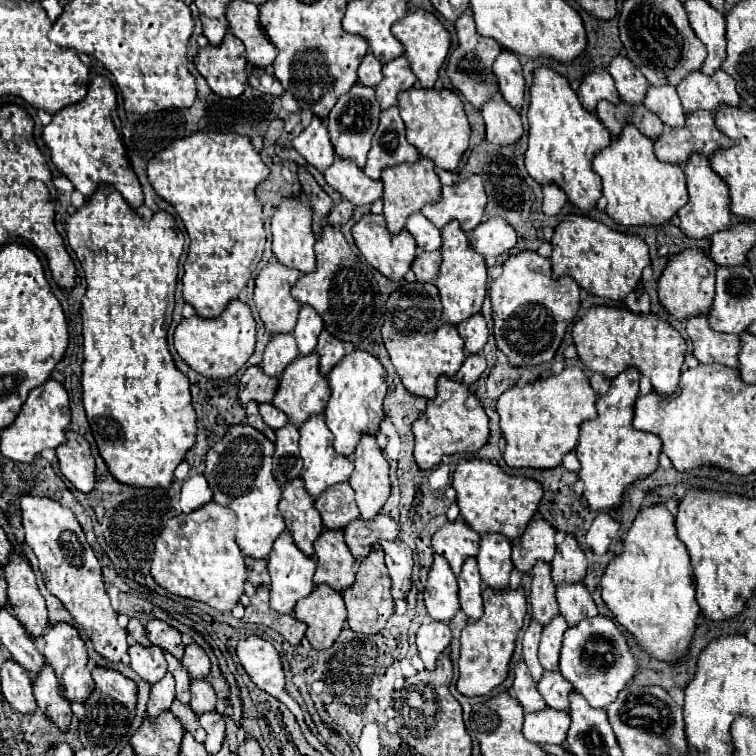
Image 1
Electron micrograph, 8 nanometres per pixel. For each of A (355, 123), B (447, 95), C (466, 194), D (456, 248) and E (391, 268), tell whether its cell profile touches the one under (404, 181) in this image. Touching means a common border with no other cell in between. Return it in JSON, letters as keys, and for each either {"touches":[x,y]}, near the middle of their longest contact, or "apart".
{"A":"apart","B":{"touches":[430,159]},"C":{"touches":[435,200]},"D":"apart","E":{"touches":[387,228]}}

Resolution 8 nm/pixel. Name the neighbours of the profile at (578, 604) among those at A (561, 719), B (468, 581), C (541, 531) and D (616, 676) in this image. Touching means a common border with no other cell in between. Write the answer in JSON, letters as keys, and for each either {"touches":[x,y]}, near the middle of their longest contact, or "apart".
{"A":"apart","B":"apart","C":"apart","D":{"touches":[582,619]}}

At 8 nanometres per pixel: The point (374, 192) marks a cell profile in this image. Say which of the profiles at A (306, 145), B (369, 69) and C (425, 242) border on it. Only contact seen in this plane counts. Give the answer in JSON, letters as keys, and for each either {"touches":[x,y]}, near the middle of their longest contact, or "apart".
{"A":{"touches":[330,165]},"B":"apart","C":"apart"}

